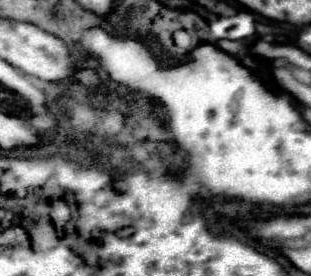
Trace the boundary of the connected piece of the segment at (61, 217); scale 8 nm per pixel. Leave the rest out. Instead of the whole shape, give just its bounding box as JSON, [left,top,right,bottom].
[50,196,72,238]

